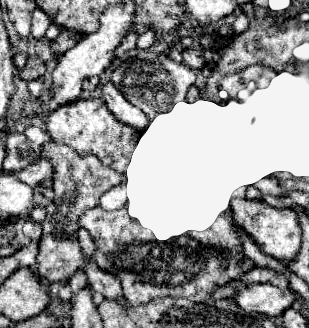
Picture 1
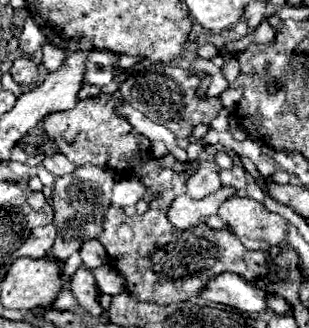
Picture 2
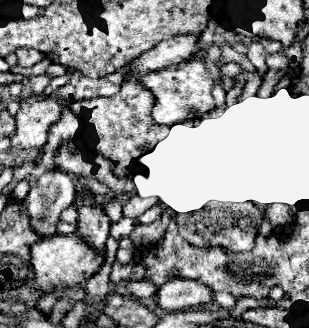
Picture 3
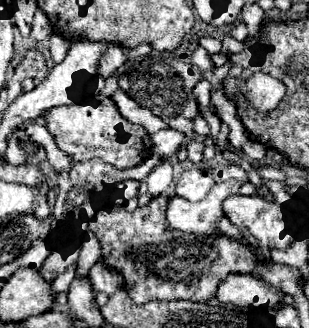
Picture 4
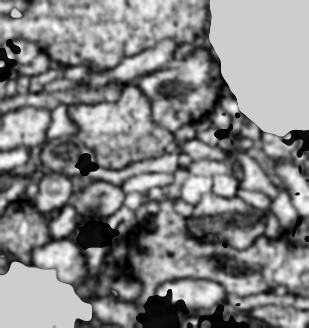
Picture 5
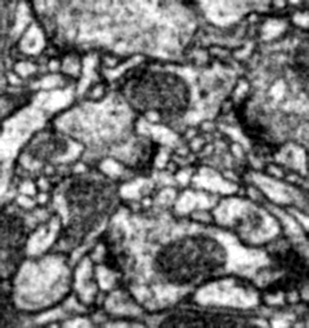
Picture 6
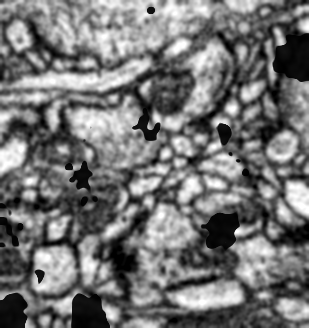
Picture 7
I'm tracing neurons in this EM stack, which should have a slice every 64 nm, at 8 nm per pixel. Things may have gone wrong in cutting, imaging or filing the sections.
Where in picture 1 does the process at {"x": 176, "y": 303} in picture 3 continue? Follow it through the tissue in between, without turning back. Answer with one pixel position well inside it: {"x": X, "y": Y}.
{"x": 268, "y": 300}

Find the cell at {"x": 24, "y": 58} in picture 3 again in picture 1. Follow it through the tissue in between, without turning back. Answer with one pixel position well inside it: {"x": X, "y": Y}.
{"x": 40, "y": 23}

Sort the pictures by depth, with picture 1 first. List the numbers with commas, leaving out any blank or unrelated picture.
1, 4, 2, 6, 7, 5, 3

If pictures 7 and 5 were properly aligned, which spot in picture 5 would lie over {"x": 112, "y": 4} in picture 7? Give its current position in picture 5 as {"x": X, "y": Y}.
{"x": 114, "y": 1}

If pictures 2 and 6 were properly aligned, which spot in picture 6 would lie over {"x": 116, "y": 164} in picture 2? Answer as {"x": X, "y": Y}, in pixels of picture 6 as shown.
{"x": 120, "y": 164}

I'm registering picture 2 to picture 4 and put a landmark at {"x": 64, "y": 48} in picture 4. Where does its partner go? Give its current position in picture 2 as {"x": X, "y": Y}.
{"x": 60, "y": 53}

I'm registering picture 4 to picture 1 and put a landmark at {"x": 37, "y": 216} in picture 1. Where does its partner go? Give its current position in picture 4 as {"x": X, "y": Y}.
{"x": 44, "y": 218}

